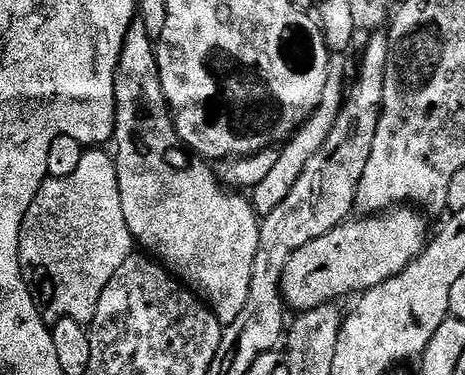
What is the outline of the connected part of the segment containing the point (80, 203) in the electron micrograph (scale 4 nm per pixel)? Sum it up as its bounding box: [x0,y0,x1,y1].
[19,149,133,325]

